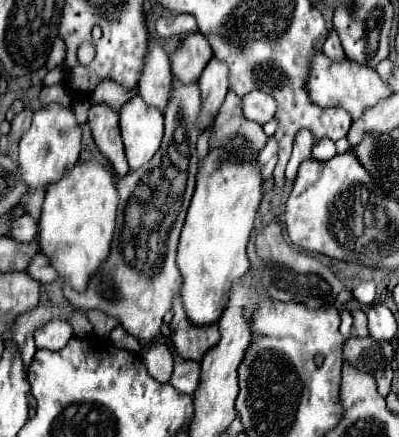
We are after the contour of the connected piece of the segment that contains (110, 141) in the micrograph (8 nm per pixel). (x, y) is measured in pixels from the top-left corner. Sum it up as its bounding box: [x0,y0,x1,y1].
[88,105,130,177]

